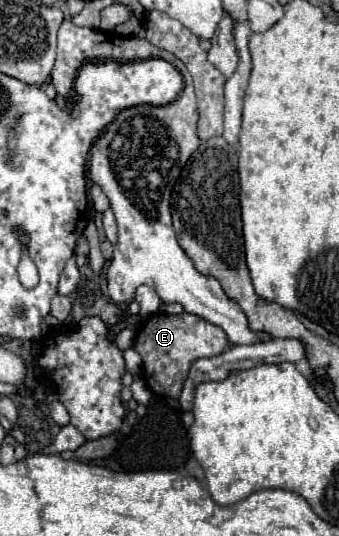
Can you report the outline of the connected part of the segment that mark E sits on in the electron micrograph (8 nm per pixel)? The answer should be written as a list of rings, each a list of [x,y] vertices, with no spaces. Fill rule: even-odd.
[[[155,313],[153,317],[147,319],[133,345],[133,349],[143,359],[145,379],[149,381],[151,389],[159,395],[169,395],[173,399],[179,397],[191,363],[199,357],[221,355],[225,347],[227,347],[225,331],[193,313],[181,313],[181,315]]]

